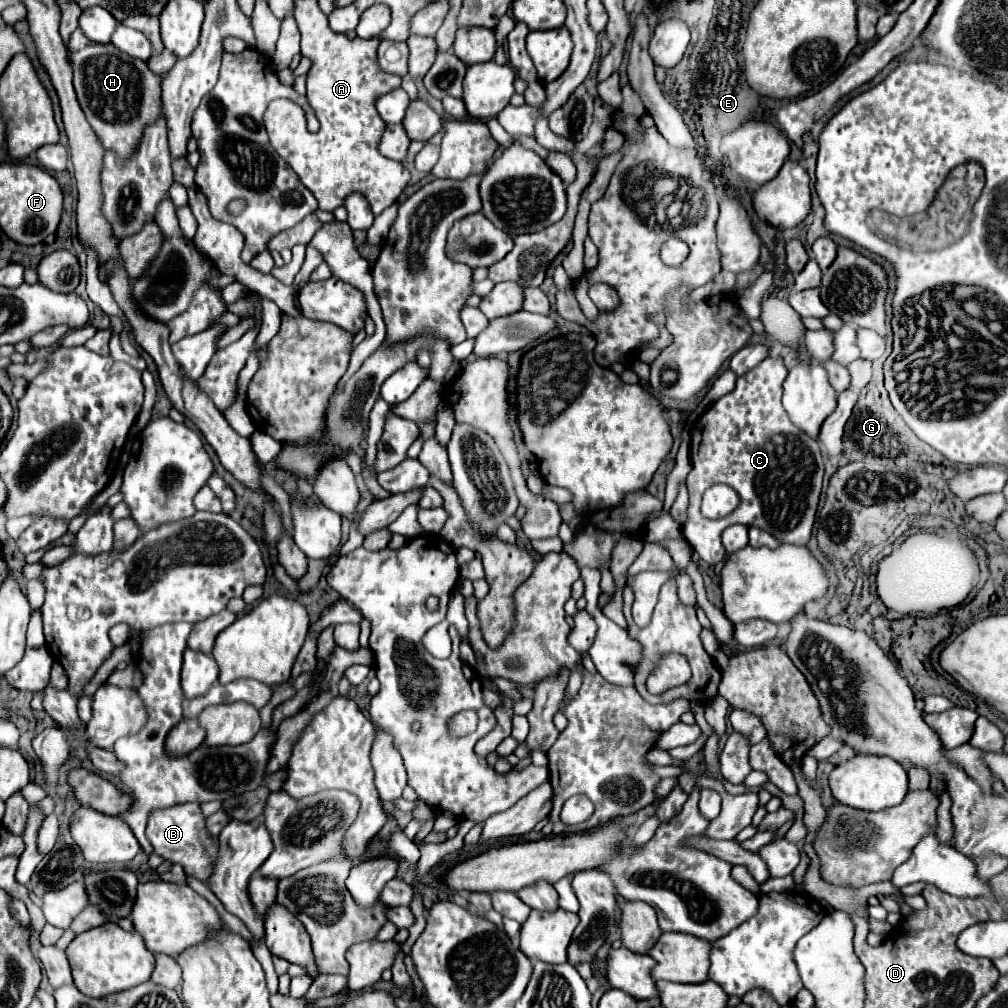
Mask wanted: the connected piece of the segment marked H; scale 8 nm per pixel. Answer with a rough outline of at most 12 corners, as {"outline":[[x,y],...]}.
{"outline":[[71,33],[77,101],[125,161],[159,115],[161,77]]}

